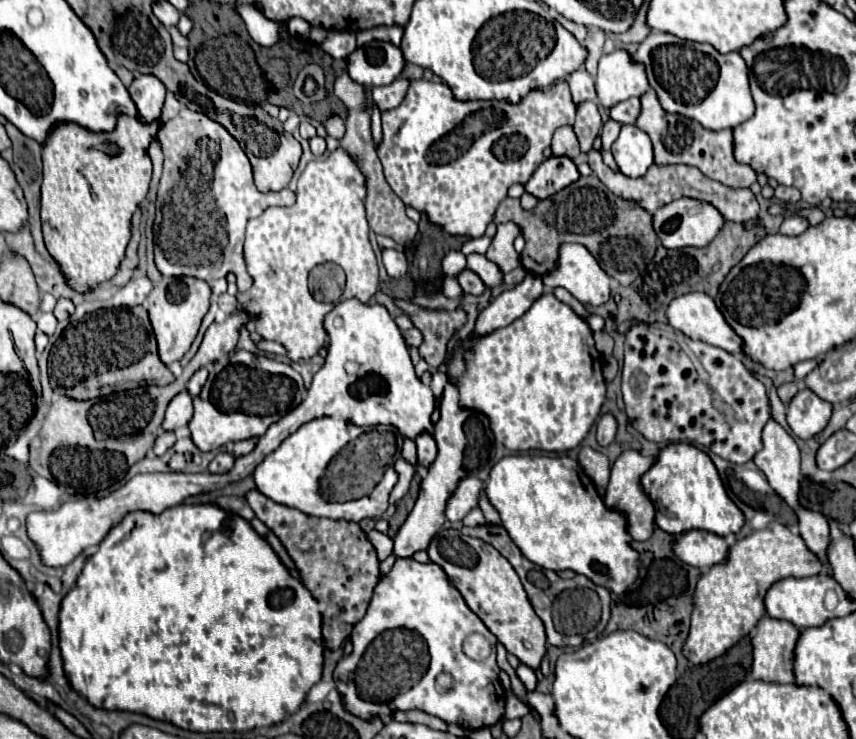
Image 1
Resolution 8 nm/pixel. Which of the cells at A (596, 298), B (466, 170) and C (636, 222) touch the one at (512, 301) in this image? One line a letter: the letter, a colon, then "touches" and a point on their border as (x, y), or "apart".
A: touches (542, 283)
B: apart
C: touches (535, 274)

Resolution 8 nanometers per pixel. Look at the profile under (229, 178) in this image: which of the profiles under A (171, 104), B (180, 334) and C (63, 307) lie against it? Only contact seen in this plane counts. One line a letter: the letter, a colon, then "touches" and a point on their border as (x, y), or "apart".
A: touches (173, 117)
B: touches (188, 275)
C: apart

